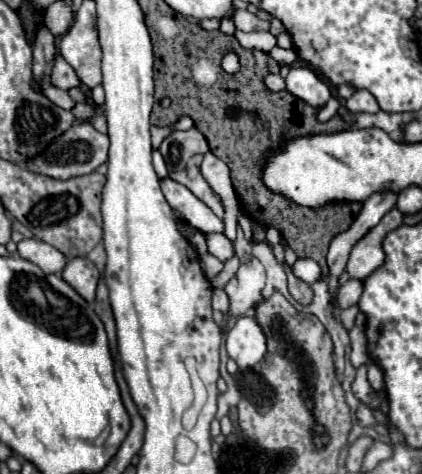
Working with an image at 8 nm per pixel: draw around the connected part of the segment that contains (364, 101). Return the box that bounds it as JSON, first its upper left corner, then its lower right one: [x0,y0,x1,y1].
[346,89,380,113]

